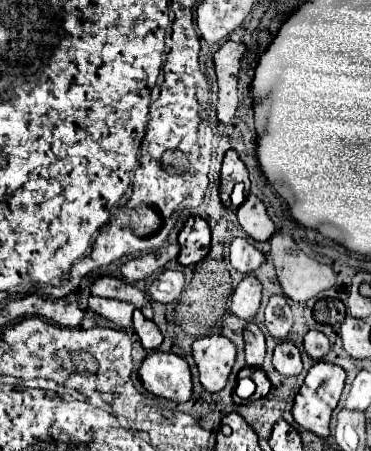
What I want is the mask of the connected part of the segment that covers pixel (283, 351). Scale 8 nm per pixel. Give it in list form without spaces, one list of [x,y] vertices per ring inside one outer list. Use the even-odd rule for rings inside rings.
[[[281,341],[273,351],[273,367],[281,375],[299,375],[301,373],[301,355],[291,341]]]

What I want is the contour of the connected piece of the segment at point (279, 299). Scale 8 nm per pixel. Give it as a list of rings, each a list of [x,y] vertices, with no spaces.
[[[273,295],[265,307],[265,327],[273,337],[285,339],[291,331],[293,315],[287,299],[283,295]]]

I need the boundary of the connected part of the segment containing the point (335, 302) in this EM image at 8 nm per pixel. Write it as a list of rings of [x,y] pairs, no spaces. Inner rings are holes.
[[[321,299],[313,307],[313,317],[323,325],[337,325],[345,319],[347,309],[339,299]]]

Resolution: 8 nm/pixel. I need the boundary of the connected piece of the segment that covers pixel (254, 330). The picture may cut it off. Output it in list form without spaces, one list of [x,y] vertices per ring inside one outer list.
[[[247,323],[245,331],[245,361],[249,367],[261,367],[265,357],[265,335],[255,323]]]

